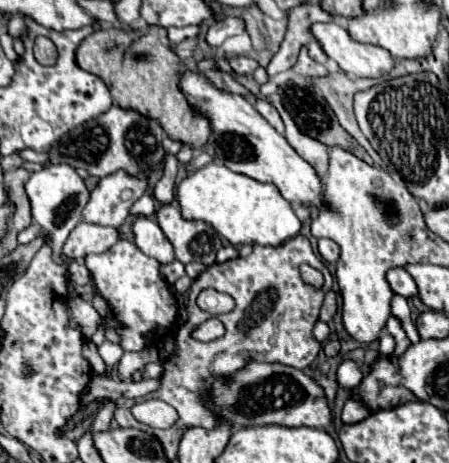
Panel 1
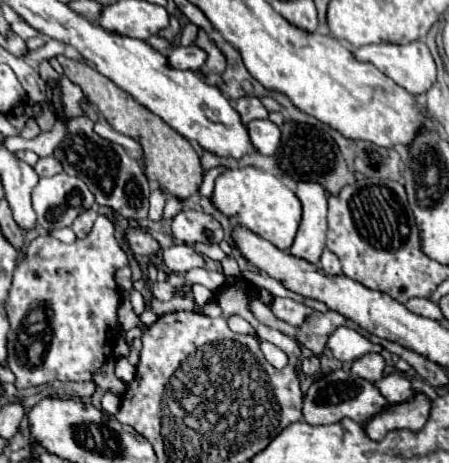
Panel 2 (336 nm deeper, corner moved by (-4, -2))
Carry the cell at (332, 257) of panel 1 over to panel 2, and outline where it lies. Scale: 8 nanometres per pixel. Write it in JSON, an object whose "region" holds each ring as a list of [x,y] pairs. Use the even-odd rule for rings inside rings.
{"region":[[[323,250],[323,256],[319,260],[321,270],[325,270],[327,274],[341,274],[341,260],[331,252],[331,250]]]}

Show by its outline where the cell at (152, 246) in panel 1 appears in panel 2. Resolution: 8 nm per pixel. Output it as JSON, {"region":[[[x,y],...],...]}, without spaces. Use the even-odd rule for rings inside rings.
{"region":[[[175,244],[171,248],[165,248],[163,250],[163,264],[171,270],[171,272],[187,272],[191,268],[197,268],[197,266],[203,266],[205,260],[189,246],[189,244]]]}

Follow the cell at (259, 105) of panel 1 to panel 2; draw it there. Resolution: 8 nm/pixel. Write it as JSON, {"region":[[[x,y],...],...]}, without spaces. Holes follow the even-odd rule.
{"region":[[[269,118],[251,120],[247,124],[247,128],[249,128],[249,136],[253,140],[253,146],[257,148],[259,154],[271,156],[277,150],[277,144],[279,144],[279,138],[281,138],[281,130]]]}

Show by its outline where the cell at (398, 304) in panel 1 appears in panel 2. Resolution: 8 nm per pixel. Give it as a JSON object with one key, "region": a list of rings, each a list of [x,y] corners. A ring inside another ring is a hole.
{"region":[[[413,390],[413,396],[405,402],[399,402],[399,404],[387,404],[383,408],[381,414],[377,414],[375,418],[371,418],[367,424],[365,424],[365,432],[371,440],[383,440],[387,436],[387,432],[391,430],[411,430],[411,432],[419,432],[423,430],[423,426],[427,424],[429,420],[429,414],[431,414],[431,398],[425,394],[425,392],[417,392]]]}

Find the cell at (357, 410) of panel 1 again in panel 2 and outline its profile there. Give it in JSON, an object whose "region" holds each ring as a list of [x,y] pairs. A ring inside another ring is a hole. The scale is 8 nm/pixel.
{"region":[[[399,372],[385,374],[381,380],[377,380],[373,384],[381,392],[381,396],[387,398],[387,402],[391,402],[391,404],[401,402],[401,400],[407,400],[413,394],[411,382],[403,374],[399,374]]]}

